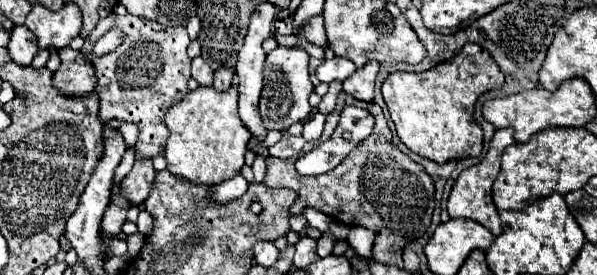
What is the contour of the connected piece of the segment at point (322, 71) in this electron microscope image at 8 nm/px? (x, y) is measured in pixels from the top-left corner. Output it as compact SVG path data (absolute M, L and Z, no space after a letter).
M334 56L330 60L324 60L318 68L316 68L316 76L320 82L330 84L332 80L346 80L348 76L352 76L356 72L354 62L348 62L348 58L340 58Z

